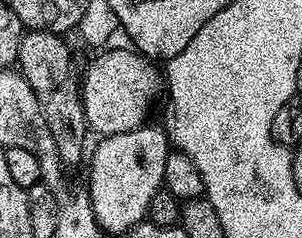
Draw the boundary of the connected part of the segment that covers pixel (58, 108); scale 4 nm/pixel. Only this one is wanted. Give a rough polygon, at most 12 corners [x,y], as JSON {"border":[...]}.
{"border":[[25,32],[18,71],[42,107],[58,159],[90,138],[65,38]]}

